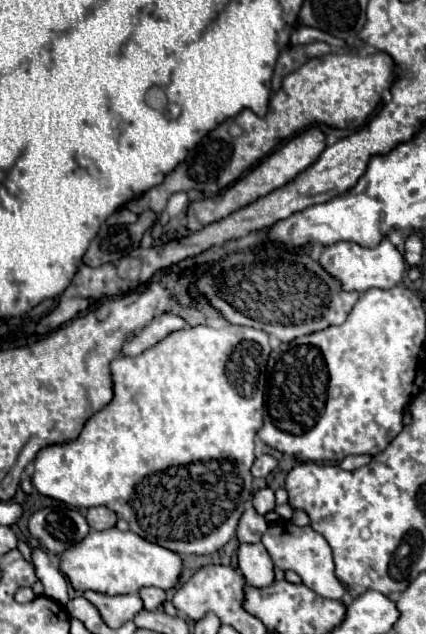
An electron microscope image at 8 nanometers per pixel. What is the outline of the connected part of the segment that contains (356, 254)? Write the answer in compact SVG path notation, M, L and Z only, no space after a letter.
M383 237L381 243L373 249L361 247L357 243L347 243L347 241L327 245L323 255L319 257L319 261L327 273L333 273L333 277L337 277L345 285L345 289L349 289L349 291L357 289L359 293L363 293L371 287L391 289L397 283L401 283L403 273L405 273L405 259L387 237Z

